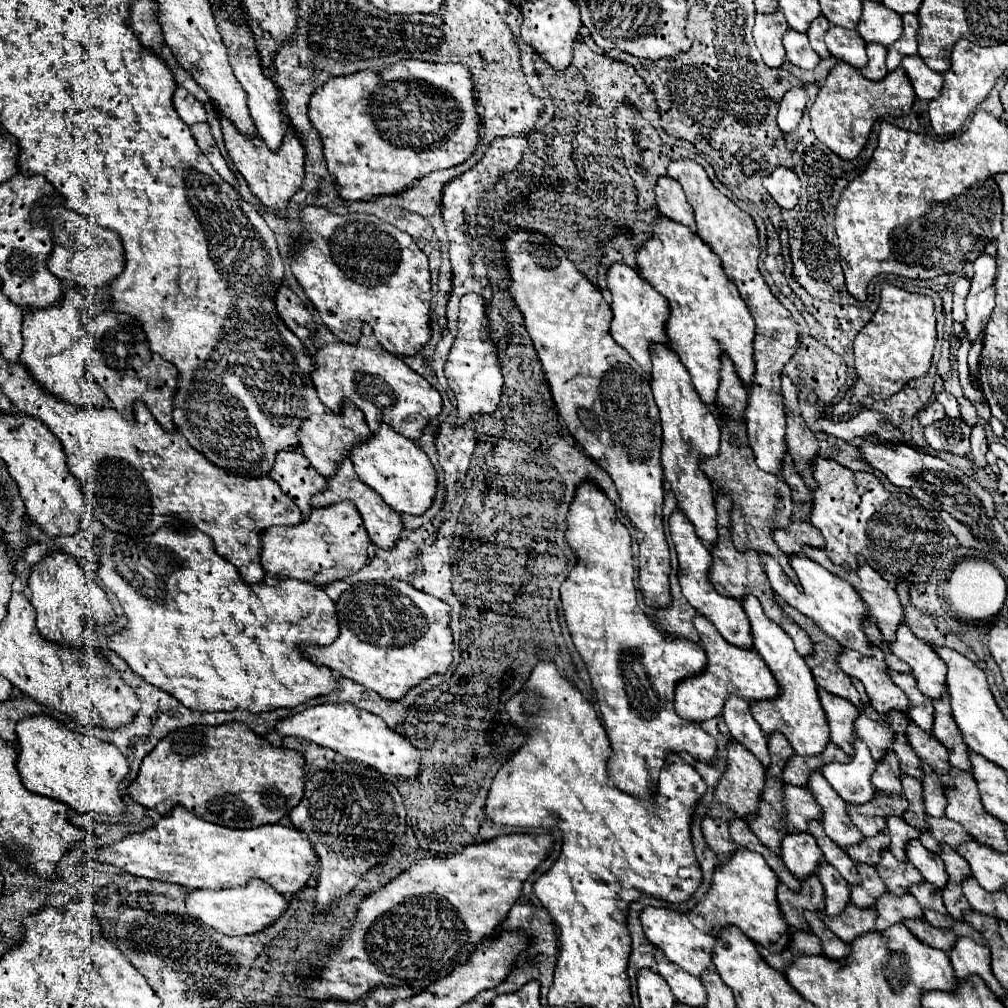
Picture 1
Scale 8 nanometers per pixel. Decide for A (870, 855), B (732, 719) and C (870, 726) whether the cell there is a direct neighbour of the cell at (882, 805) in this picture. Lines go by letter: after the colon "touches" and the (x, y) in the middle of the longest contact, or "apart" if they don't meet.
A: touches (873, 833)
B: apart
C: apart

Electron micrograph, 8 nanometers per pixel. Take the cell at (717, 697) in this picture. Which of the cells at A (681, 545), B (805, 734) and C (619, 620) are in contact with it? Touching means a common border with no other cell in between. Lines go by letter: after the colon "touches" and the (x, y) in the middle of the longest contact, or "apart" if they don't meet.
A: touches (720, 633)
B: touches (770, 673)
C: touches (683, 679)

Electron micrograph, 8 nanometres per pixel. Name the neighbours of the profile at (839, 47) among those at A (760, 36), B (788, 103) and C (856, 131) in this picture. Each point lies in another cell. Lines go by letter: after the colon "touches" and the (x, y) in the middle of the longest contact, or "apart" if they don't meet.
A: apart
B: apart
C: touches (850, 65)

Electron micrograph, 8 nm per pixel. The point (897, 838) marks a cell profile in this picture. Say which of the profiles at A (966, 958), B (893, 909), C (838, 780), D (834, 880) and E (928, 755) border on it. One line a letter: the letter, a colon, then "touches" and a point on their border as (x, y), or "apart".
A: apart
B: apart
C: apart
D: apart
E: apart

